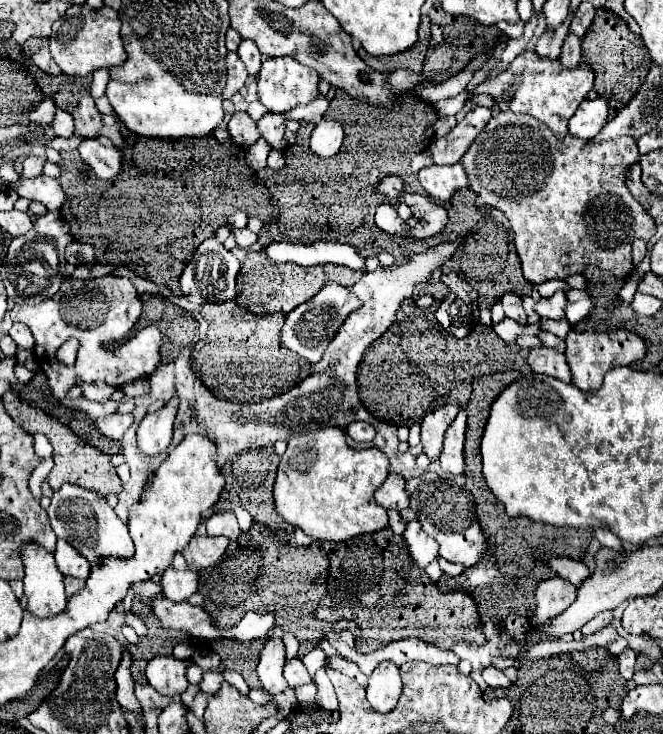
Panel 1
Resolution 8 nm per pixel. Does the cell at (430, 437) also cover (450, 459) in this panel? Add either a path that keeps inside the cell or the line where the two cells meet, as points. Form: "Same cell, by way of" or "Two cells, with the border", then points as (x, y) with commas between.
Two cells, with the border (440, 459), (445, 432), (447, 431), (447, 428), (451, 425), (451, 422), (453, 422), (453, 420), (457, 417), (457, 414), (463, 408)

